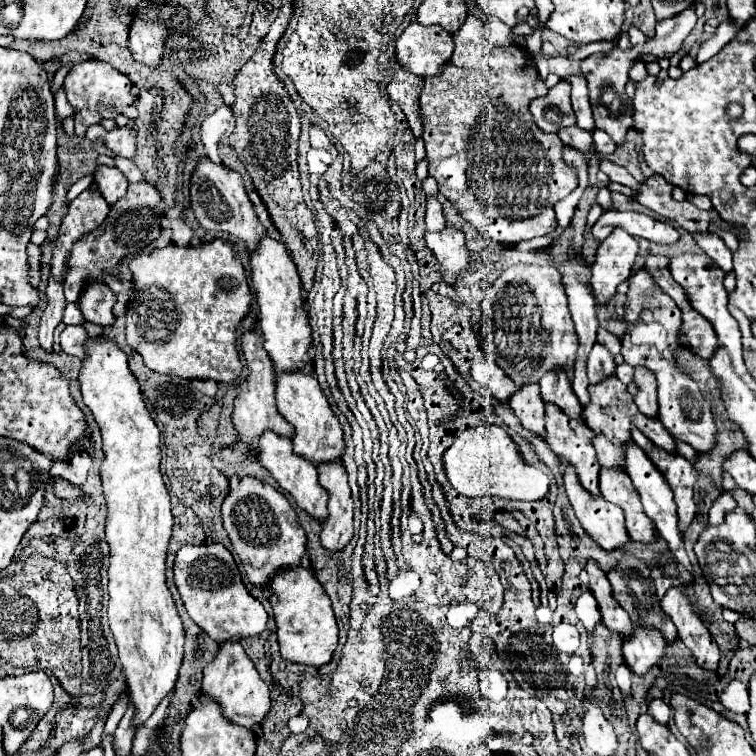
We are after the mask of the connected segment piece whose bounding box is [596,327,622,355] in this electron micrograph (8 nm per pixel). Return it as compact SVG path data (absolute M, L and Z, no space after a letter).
M604 328L597 330L596 341L603 344L613 355L621 353L622 344L619 338Z

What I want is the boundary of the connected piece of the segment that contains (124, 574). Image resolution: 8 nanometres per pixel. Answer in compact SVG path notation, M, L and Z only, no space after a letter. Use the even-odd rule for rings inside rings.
M89 339L87 341L87 359L83 359L83 367L79 373L83 403L91 409L103 437L103 463L101 463L101 483L103 495L107 501L107 521L105 521L105 535L109 543L109 625L119 649L119 657L123 655L123 673L127 679L127 687L131 693L131 703L137 707L135 727L139 727L161 699L175 687L177 673L183 659L183 623L171 599L171 591L165 583L165 553L171 539L171 507L169 507L169 493L165 489L159 461L161 461L161 437L159 429L149 415L137 379L127 367L127 355L113 345L111 339Z

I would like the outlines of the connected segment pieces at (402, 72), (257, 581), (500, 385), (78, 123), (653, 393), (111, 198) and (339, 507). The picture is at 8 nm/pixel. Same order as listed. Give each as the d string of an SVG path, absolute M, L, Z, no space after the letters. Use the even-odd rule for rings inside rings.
M397 61L389 63L389 69L393 69L395 75L393 75L393 81L387 85L387 93L405 113L413 137L419 139L423 135L423 121L421 121L421 115L419 115L419 95L421 95L421 89L423 89L423 79L409 73Z
M255 477L239 479L237 487L229 491L221 513L225 531L229 533L233 549L237 551L251 585L263 587L281 569L301 565L301 559L307 551L305 531L299 525L291 503L271 485L265 485Z
M479 349L477 357L473 359L471 375L475 381L479 381L483 387L487 387L499 403L507 403L509 397L517 391L513 381L509 381L509 377L493 363L493 359L483 349Z
M81 109L77 111L74 116L74 132L77 137L85 137L87 127L93 125L93 123L101 123L101 115L99 113L93 113L91 109Z
M635 367L633 381L637 385L637 395L633 397L637 409L647 417L657 417L657 381L653 373L649 373L649 369Z
M101 165L95 169L93 173L97 185L99 185L99 193L103 195L103 199L113 205L117 203L125 193L127 193L127 185L129 181L125 179L125 175L117 169L117 167L107 167L107 165Z
M341 461L323 463L317 469L319 469L319 483L329 493L329 517L323 521L321 545L329 551L343 551L345 545L353 539L353 501L351 501L351 489L347 485L347 471Z

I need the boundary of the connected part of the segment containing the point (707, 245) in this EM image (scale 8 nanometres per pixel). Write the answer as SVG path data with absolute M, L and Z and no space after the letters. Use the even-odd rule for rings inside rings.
M707 233L707 235L695 235L695 241L697 245L727 273L733 271L733 261L731 261L731 251L727 249L727 245L713 233Z

